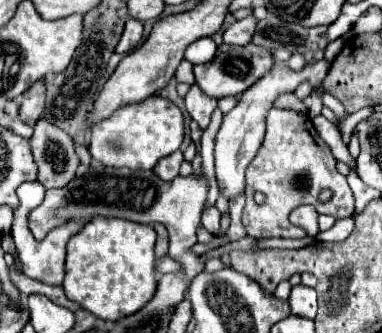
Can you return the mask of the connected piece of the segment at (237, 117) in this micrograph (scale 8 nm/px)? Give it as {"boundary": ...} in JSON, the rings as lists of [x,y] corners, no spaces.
{"boundary":[[[322,59],[316,63],[306,65],[302,71],[292,71],[288,65],[272,65],[272,71],[264,75],[264,79],[258,79],[248,91],[244,91],[238,97],[238,103],[232,111],[228,111],[222,119],[222,125],[216,135],[216,181],[222,189],[222,195],[226,199],[232,199],[234,195],[244,191],[244,171],[254,159],[258,147],[262,145],[264,133],[266,133],[266,115],[272,109],[274,99],[280,93],[294,91],[302,81],[306,81],[312,87],[319,87],[325,78],[330,67],[330,63]]]}

